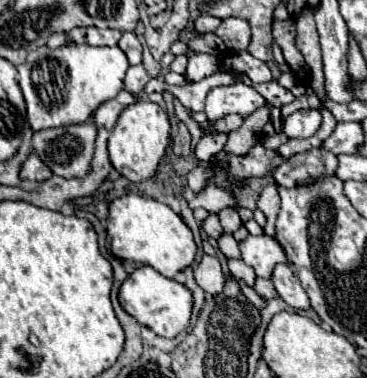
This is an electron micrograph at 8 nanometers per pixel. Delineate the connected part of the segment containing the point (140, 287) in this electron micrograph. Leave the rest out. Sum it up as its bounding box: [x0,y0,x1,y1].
[119,266,193,338]

